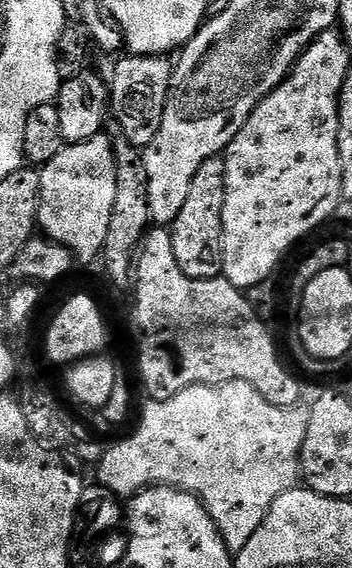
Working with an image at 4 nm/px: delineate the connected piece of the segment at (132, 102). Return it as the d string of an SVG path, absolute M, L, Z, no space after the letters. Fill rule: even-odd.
M127 54L114 67L114 83L109 84L111 100L122 106L121 134L132 141L132 145L145 149L152 145L156 133L160 133L160 125L164 125L164 111L168 105L168 97L172 80L176 71L170 68L170 59L160 55Z

